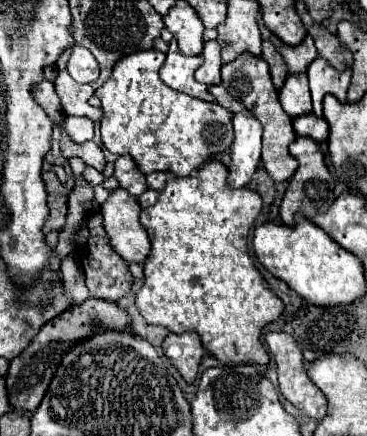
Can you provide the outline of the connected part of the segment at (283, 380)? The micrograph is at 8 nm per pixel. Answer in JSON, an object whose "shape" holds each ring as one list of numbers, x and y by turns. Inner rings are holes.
{"shape":[[268,333,266,337,266,347,268,351,274,355,276,359,276,371,278,371,278,389,284,395,286,401,290,401,294,407,298,407,304,415,312,417,312,419,324,419,326,415,326,397,324,393,310,381,306,369,304,369,304,361,302,361,302,351,298,347,298,343,294,341,292,335,286,333]]}

